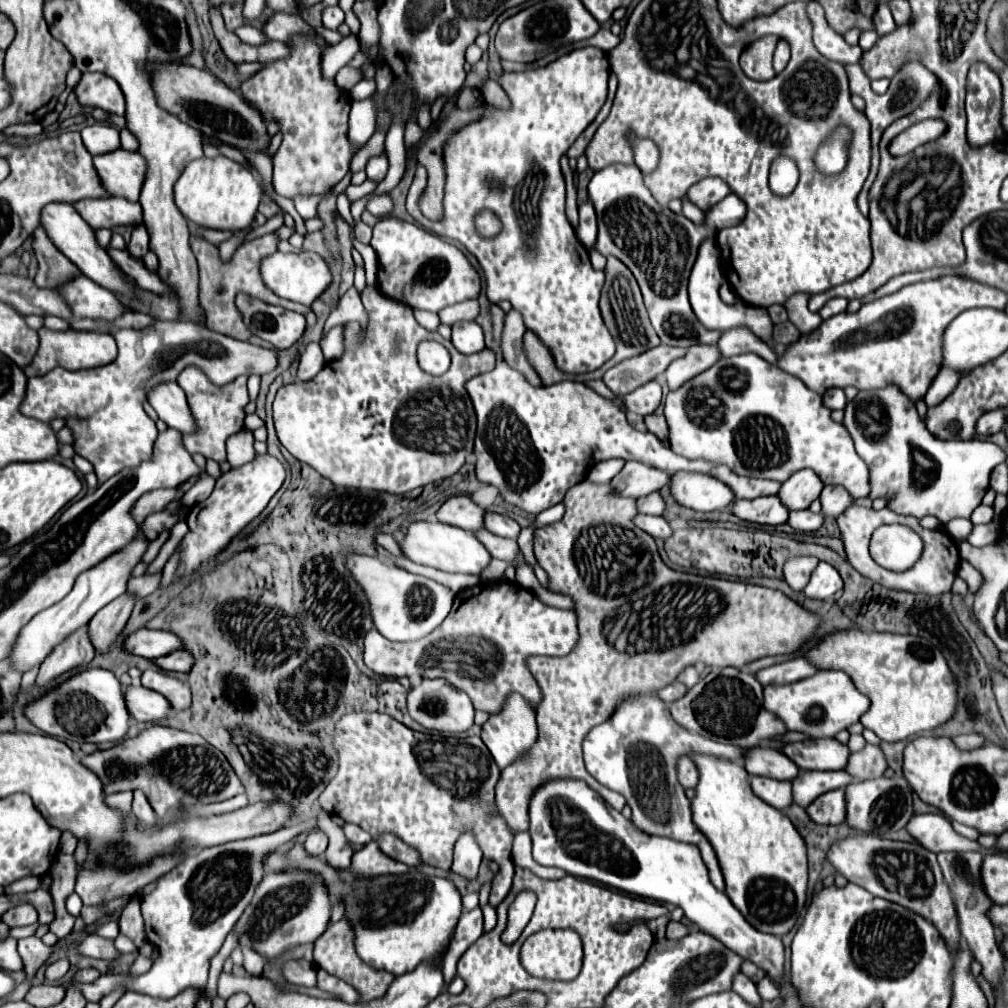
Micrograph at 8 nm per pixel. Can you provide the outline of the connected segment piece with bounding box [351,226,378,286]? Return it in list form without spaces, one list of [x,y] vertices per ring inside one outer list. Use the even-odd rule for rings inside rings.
[[[351,226],[351,240],[353,247],[360,252],[364,260],[364,270],[366,276],[366,283],[368,286],[375,286],[377,284],[378,261],[377,255],[370,245],[363,245],[356,240],[354,236],[354,227]]]

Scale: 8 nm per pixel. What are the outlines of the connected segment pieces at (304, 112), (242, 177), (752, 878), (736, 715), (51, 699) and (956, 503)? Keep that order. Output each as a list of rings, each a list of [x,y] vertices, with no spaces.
[[[295,34],[287,46],[289,54],[261,66],[259,72],[241,84],[241,94],[257,112],[263,112],[265,122],[279,124],[283,142],[273,156],[273,186],[277,194],[293,198],[299,192],[321,194],[329,184],[341,182],[359,148],[347,136],[352,103],[348,91],[321,74],[321,60],[329,42],[319,34]]]
[[[219,156],[219,158],[199,158],[185,166],[181,178],[175,182],[173,200],[179,212],[197,226],[213,230],[243,230],[253,224],[255,212],[261,200],[261,184],[255,172],[245,166]]]
[[[695,754],[693,762],[699,768],[699,784],[695,788],[697,796],[691,802],[693,822],[701,832],[705,832],[707,840],[713,844],[717,852],[717,860],[721,860],[721,872],[725,872],[727,896],[735,904],[735,908],[745,916],[745,920],[767,934],[785,936],[799,920],[807,902],[807,848],[801,840],[799,832],[781,814],[781,810],[765,804],[757,798],[749,786],[749,774],[741,764],[735,764],[725,758]]]
[[[713,668],[681,700],[675,700],[669,710],[673,720],[677,720],[685,730],[747,750],[785,732],[783,722],[763,708],[761,690],[763,686],[751,674],[743,674],[737,668]]]
[[[87,668],[69,680],[57,684],[45,696],[25,706],[25,716],[43,732],[61,740],[75,742],[119,742],[129,730],[131,716],[125,708],[125,696],[113,672],[103,668]]]
[[[889,384],[889,388],[879,390],[859,390],[853,400],[845,406],[845,418],[843,426],[851,434],[855,442],[857,454],[865,460],[869,466],[869,478],[871,478],[871,492],[869,498],[881,498],[885,496],[889,500],[887,508],[901,514],[901,516],[935,516],[939,522],[949,522],[953,518],[969,518],[971,512],[981,504],[987,488],[989,488],[989,476],[991,470],[1005,462],[1005,452],[985,440],[939,440],[933,434],[927,432],[923,420],[919,418],[913,400],[901,392],[895,384]]]

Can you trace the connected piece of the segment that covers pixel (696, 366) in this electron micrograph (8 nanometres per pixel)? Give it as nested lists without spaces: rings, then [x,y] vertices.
[[[707,344],[689,346],[685,356],[673,360],[669,364],[669,368],[665,370],[665,378],[667,378],[669,388],[671,390],[679,388],[681,384],[685,384],[685,380],[691,380],[693,376],[701,374],[719,358],[721,358],[721,352],[717,346],[707,346]]]

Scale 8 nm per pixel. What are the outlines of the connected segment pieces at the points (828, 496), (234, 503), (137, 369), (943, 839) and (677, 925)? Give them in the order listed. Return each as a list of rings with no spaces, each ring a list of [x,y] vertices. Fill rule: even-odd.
[[[825,486],[819,500],[823,504],[823,514],[833,516],[833,518],[839,516],[845,508],[849,508],[853,504],[849,492],[841,486]]]
[[[269,454],[255,456],[251,462],[225,472],[217,480],[213,494],[205,502],[193,506],[193,510],[187,516],[189,532],[183,538],[181,574],[189,576],[199,566],[199,562],[219,554],[235,534],[239,534],[255,516],[261,514],[261,510],[267,506],[273,494],[281,488],[283,480],[285,480],[285,470],[281,462]]]
[[[157,322],[155,326],[147,326],[143,330],[119,330],[115,334],[115,342],[119,346],[119,356],[105,366],[89,368],[89,370],[65,370],[65,368],[53,368],[53,372],[47,372],[45,376],[29,378],[25,388],[25,400],[21,402],[21,414],[49,423],[55,418],[63,418],[65,426],[73,434],[73,450],[75,454],[89,460],[97,474],[97,486],[101,486],[107,478],[115,476],[123,468],[137,468],[137,464],[151,460],[153,456],[153,442],[157,438],[155,422],[145,414],[143,402],[147,398],[151,382],[173,382],[181,374],[181,370],[189,364],[199,366],[213,384],[225,386],[233,382],[237,376],[245,374],[269,374],[279,366],[277,350],[269,350],[263,346],[255,346],[251,342],[241,342],[229,336],[223,336],[219,332],[213,332],[209,328],[201,328],[193,322]]]
[[[917,814],[909,820],[905,830],[931,852],[939,854],[945,850],[978,850],[983,856],[985,854],[1001,854],[995,848],[981,848],[977,842],[971,842],[957,834],[951,826],[951,822],[943,814]]]
[[[669,922],[667,926],[667,938],[673,938],[673,940],[681,940],[681,936],[687,936],[689,934],[689,928],[681,922]]]

